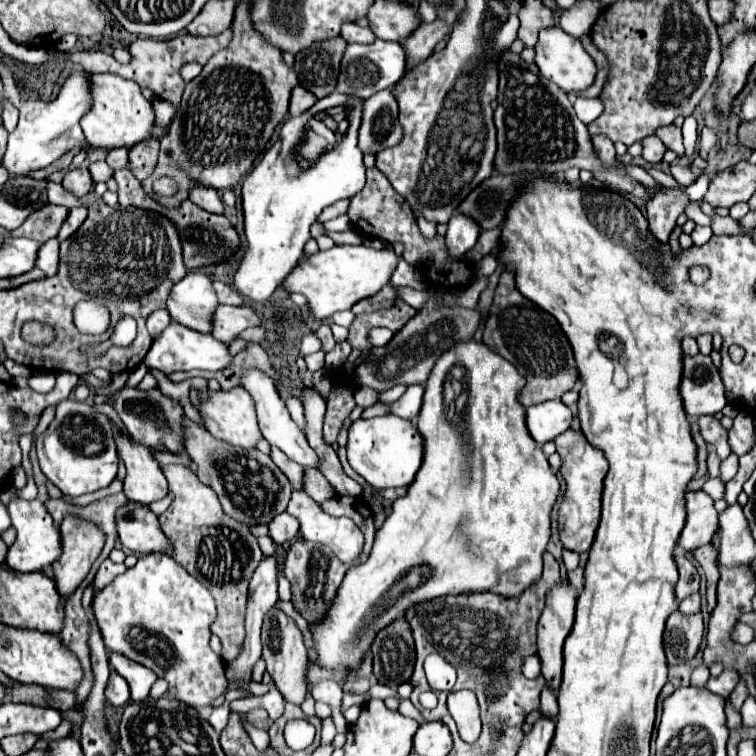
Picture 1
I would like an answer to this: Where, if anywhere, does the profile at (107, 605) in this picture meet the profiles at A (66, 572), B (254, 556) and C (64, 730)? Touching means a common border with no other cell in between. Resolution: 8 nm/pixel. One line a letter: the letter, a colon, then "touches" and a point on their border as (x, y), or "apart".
A: apart
B: touches (201, 584)
C: apart

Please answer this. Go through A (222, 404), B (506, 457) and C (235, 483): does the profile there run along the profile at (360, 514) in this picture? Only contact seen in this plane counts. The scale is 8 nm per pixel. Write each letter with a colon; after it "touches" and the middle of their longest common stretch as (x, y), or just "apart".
A: apart
B: touches (371, 548)
C: apart

